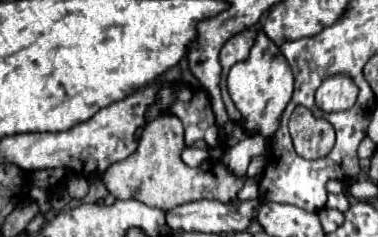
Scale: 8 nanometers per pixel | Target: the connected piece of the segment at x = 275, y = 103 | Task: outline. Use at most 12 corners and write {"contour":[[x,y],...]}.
{"contour":[[260,30],[228,74],[242,114],[230,138],[270,140],[294,92],[290,64]]}

